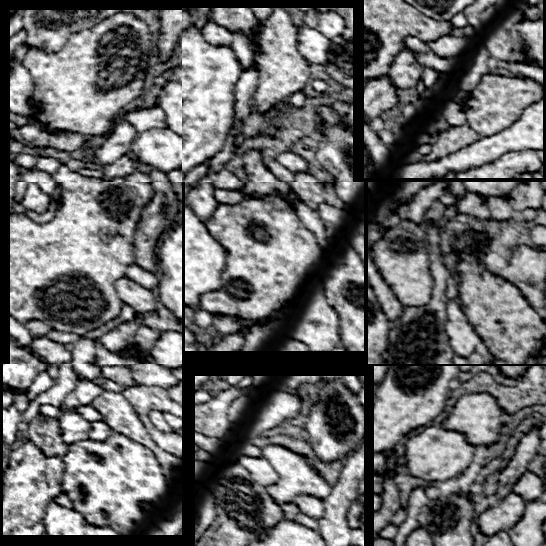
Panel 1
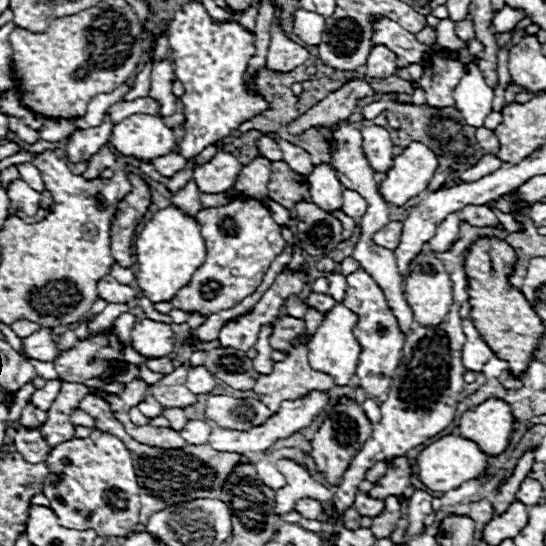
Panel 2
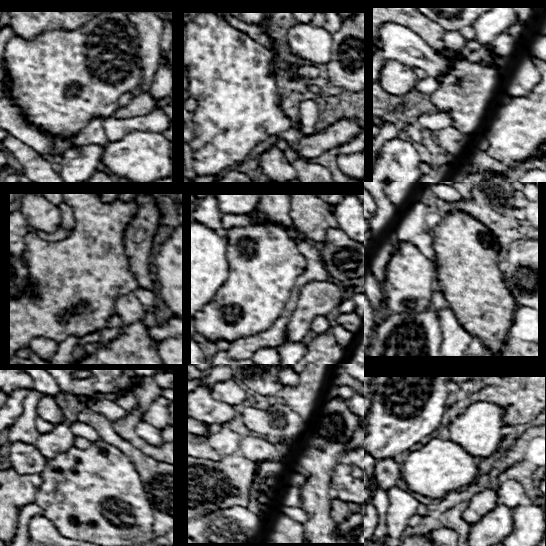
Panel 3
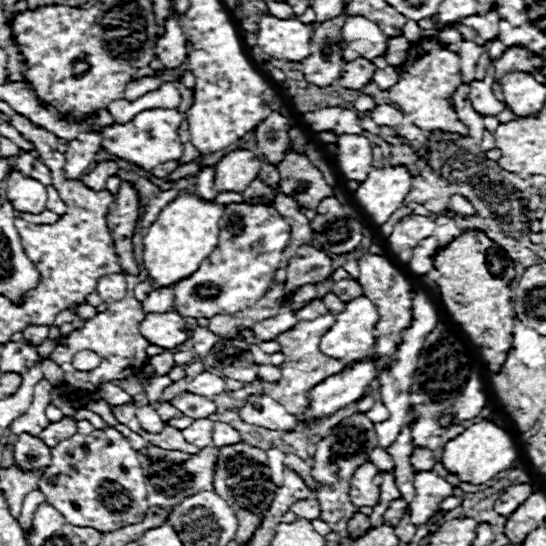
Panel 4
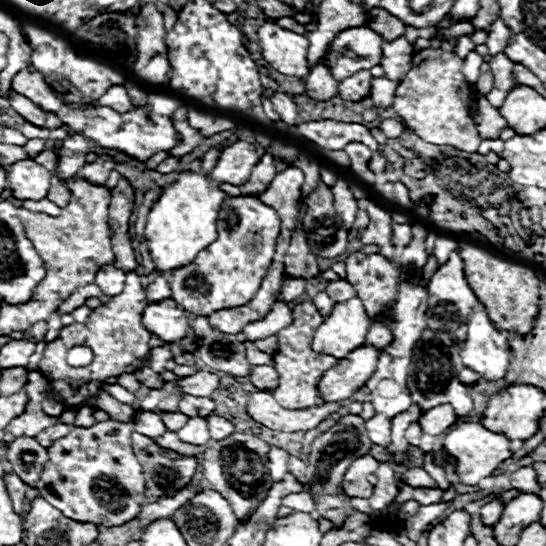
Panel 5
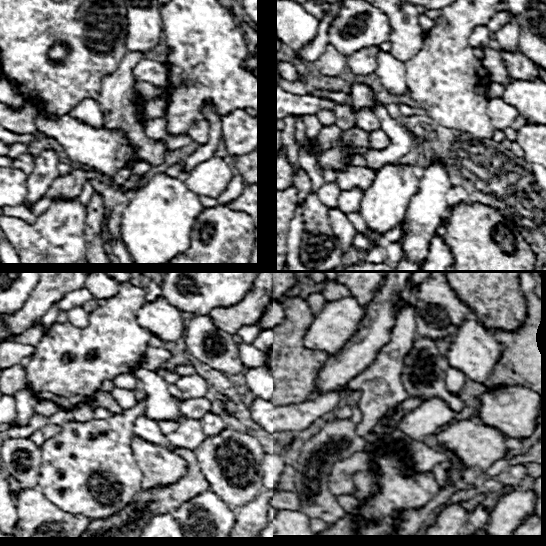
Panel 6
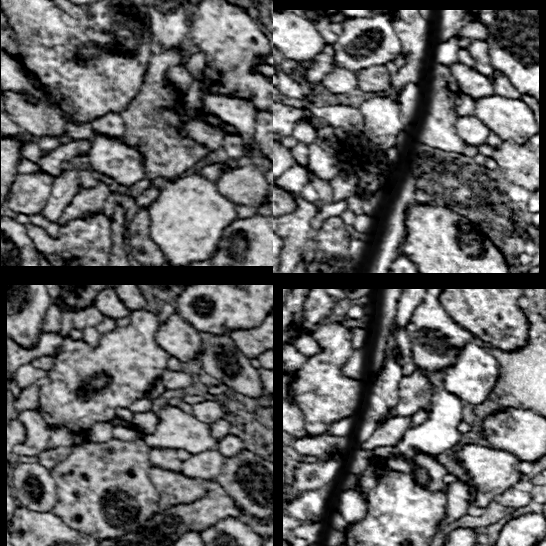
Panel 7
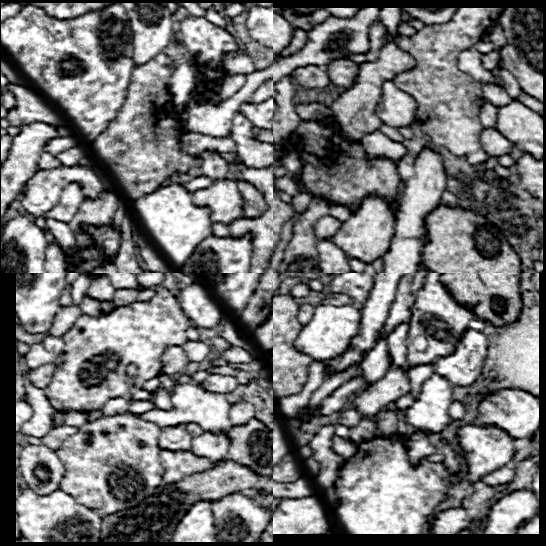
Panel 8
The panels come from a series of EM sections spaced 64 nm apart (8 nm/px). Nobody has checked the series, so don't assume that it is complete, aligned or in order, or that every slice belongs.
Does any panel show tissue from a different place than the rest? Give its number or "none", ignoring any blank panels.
none

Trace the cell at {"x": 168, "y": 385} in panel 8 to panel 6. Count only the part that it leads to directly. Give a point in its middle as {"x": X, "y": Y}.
{"x": 127, "y": 399}

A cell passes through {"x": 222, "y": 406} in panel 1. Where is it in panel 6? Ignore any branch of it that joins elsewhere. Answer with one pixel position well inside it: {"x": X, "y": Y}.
{"x": 194, "y": 409}

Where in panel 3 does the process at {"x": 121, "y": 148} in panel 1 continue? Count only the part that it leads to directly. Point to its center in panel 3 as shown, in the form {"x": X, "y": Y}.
{"x": 78, "y": 165}

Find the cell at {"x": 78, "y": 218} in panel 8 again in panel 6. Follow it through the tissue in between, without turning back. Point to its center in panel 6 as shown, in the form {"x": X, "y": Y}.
{"x": 66, "y": 188}

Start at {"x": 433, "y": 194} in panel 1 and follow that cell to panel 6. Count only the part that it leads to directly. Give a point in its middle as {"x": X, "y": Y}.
{"x": 440, "y": 258}

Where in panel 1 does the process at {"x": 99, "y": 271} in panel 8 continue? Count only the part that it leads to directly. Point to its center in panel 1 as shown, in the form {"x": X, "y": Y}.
{"x": 130, "y": 293}

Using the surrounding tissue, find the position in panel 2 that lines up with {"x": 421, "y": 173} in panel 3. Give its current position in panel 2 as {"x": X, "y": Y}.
{"x": 392, "y": 156}

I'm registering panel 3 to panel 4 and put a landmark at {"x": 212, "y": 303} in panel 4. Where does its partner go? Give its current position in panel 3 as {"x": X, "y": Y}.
{"x": 231, "y": 330}

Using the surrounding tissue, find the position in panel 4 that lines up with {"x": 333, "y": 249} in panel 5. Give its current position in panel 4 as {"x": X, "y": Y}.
{"x": 344, "y": 252}

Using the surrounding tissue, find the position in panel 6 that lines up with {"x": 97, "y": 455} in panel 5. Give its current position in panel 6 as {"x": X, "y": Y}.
{"x": 93, "y": 452}

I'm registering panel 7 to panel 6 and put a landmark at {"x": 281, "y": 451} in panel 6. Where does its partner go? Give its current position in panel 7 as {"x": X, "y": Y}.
{"x": 317, "y": 481}

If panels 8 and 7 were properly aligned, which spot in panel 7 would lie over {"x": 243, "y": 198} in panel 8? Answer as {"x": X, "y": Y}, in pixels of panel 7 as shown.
{"x": 271, "y": 187}

